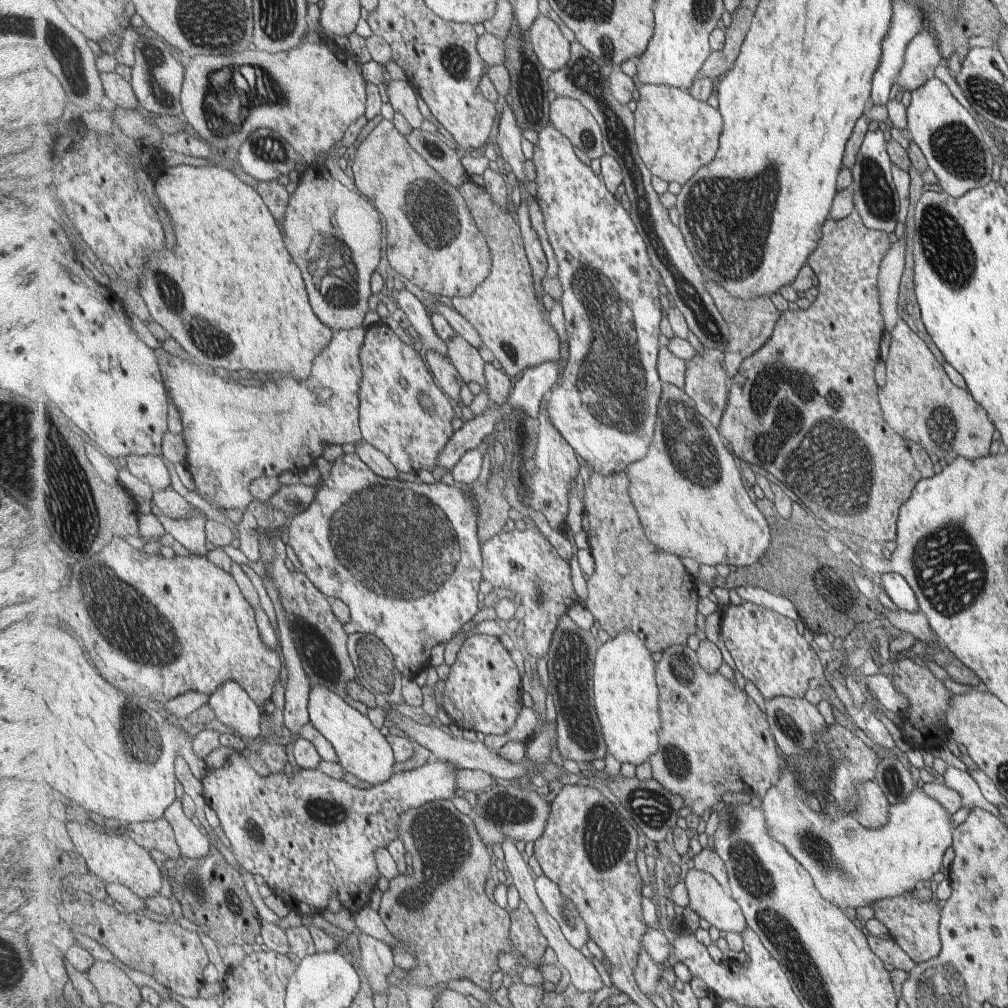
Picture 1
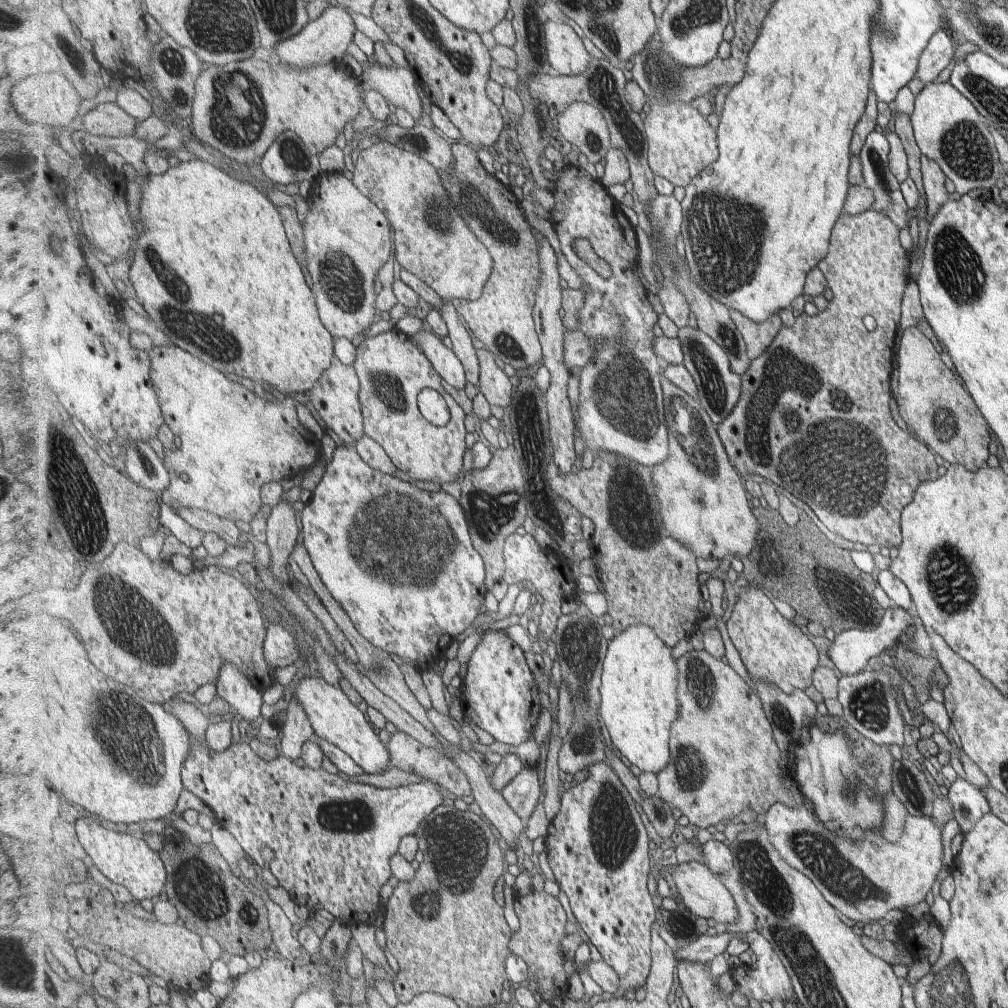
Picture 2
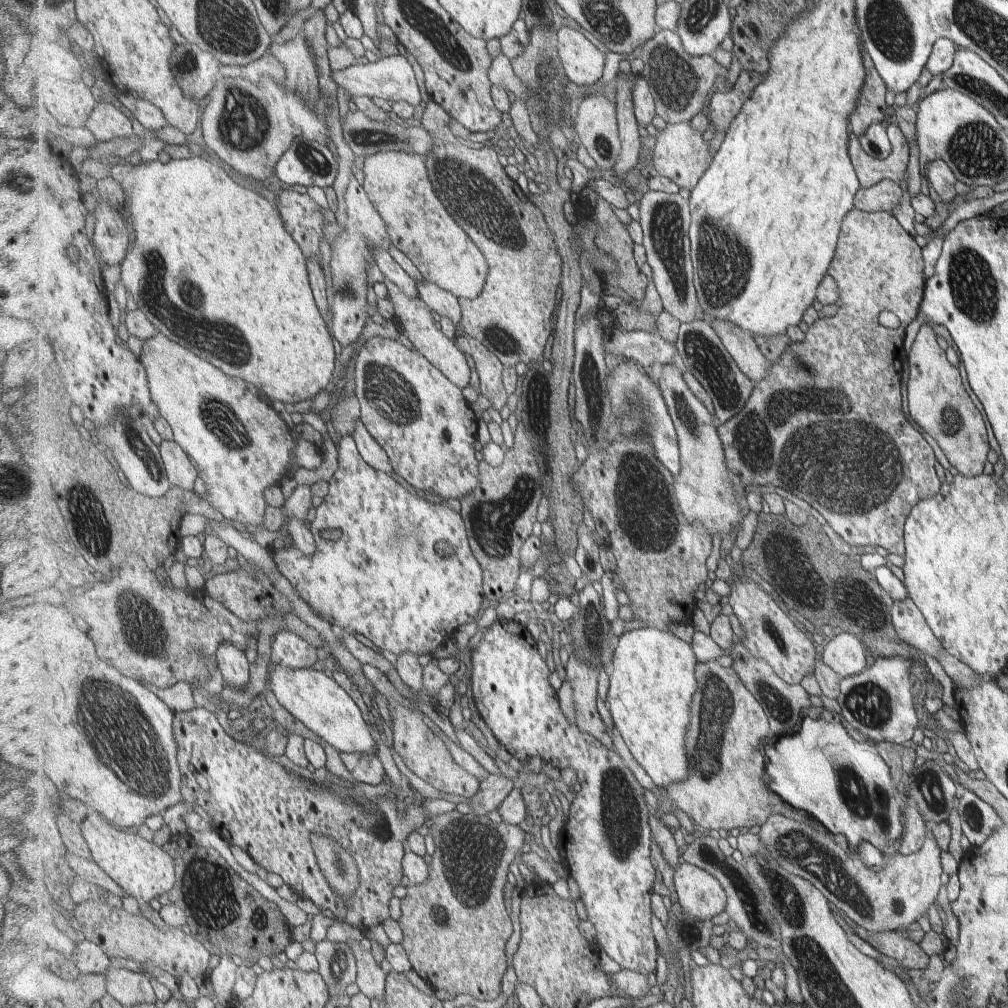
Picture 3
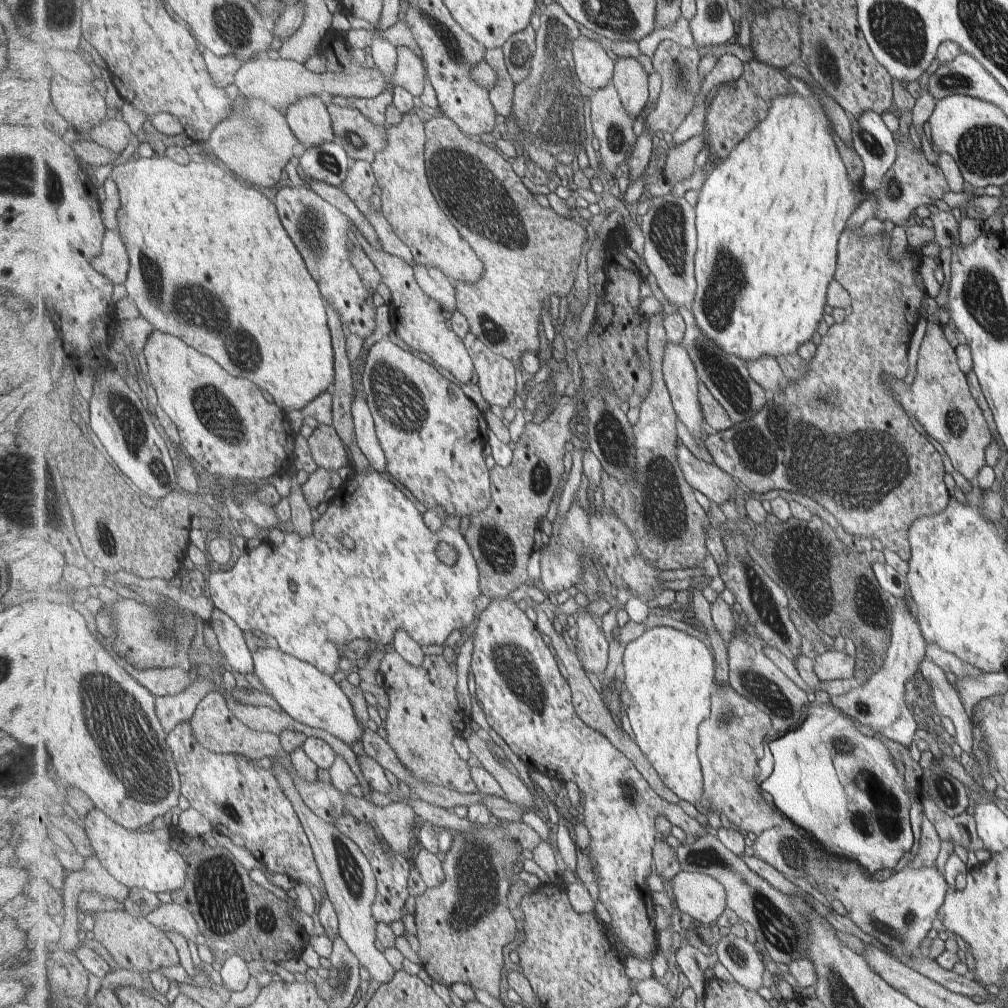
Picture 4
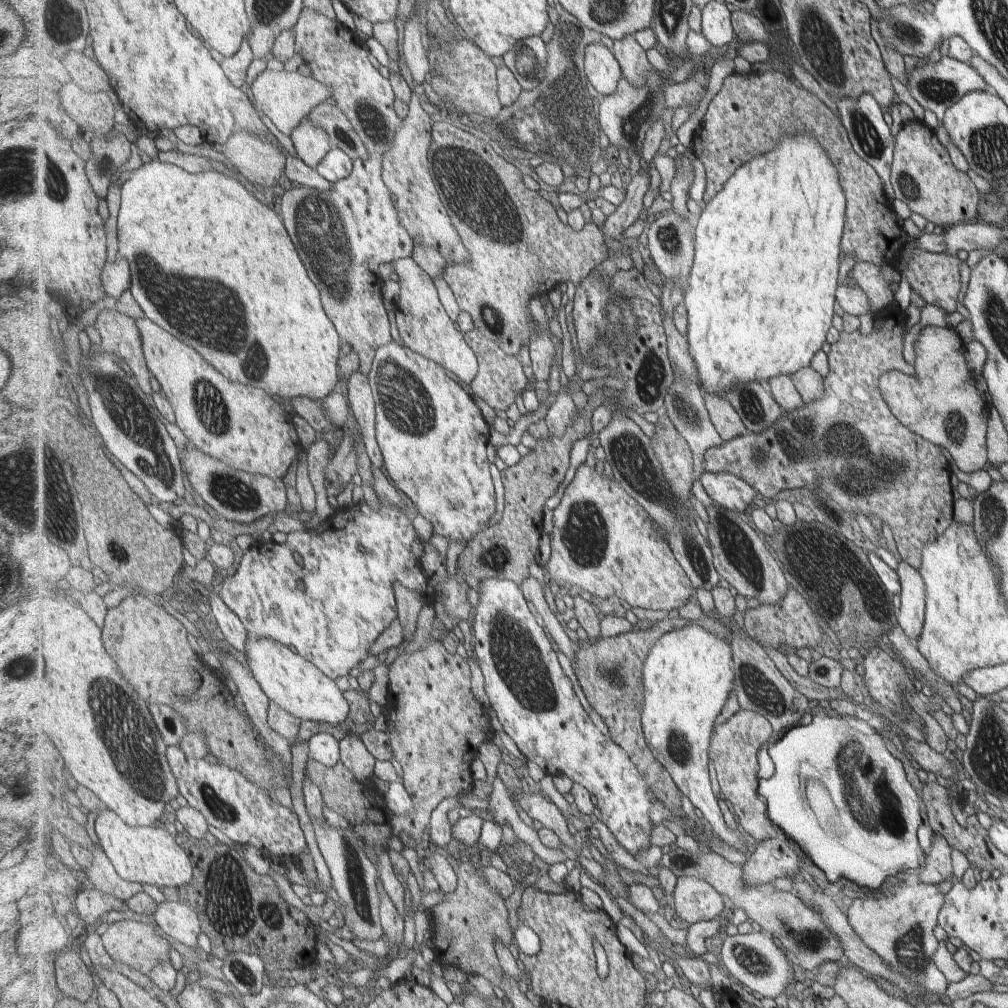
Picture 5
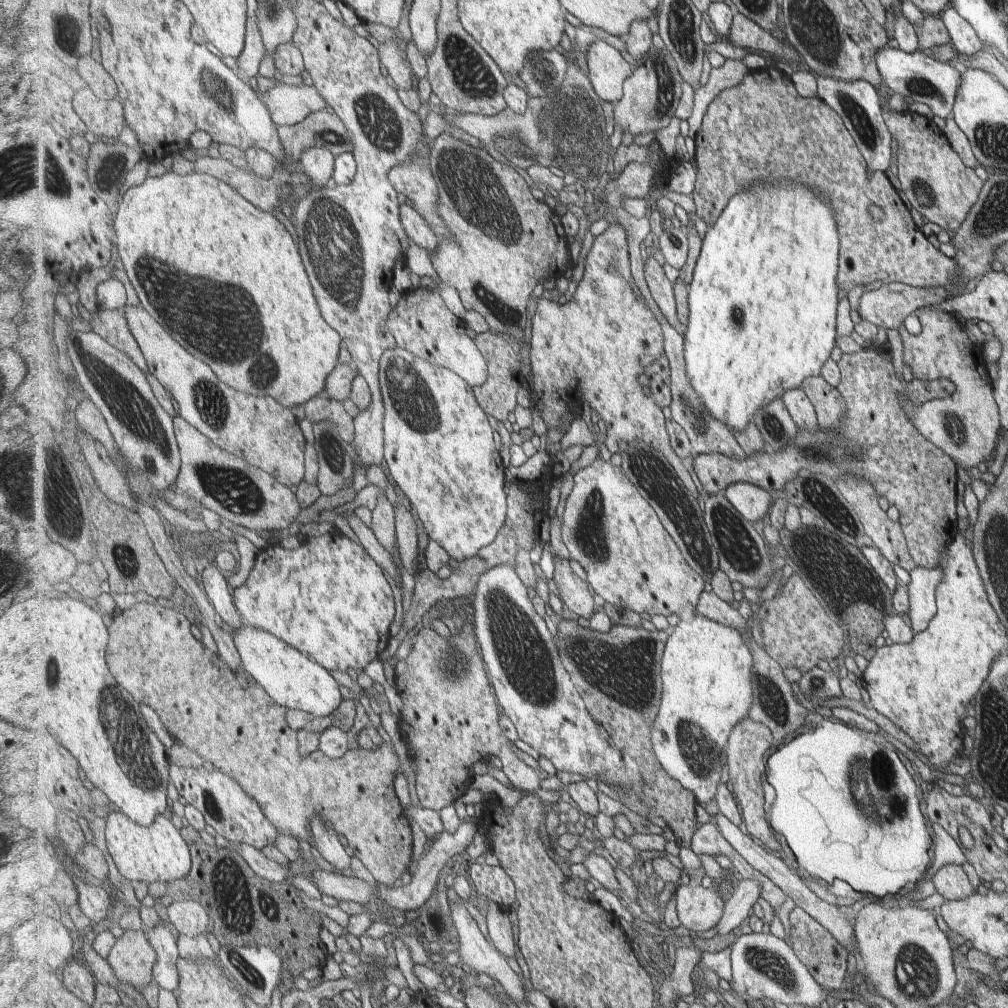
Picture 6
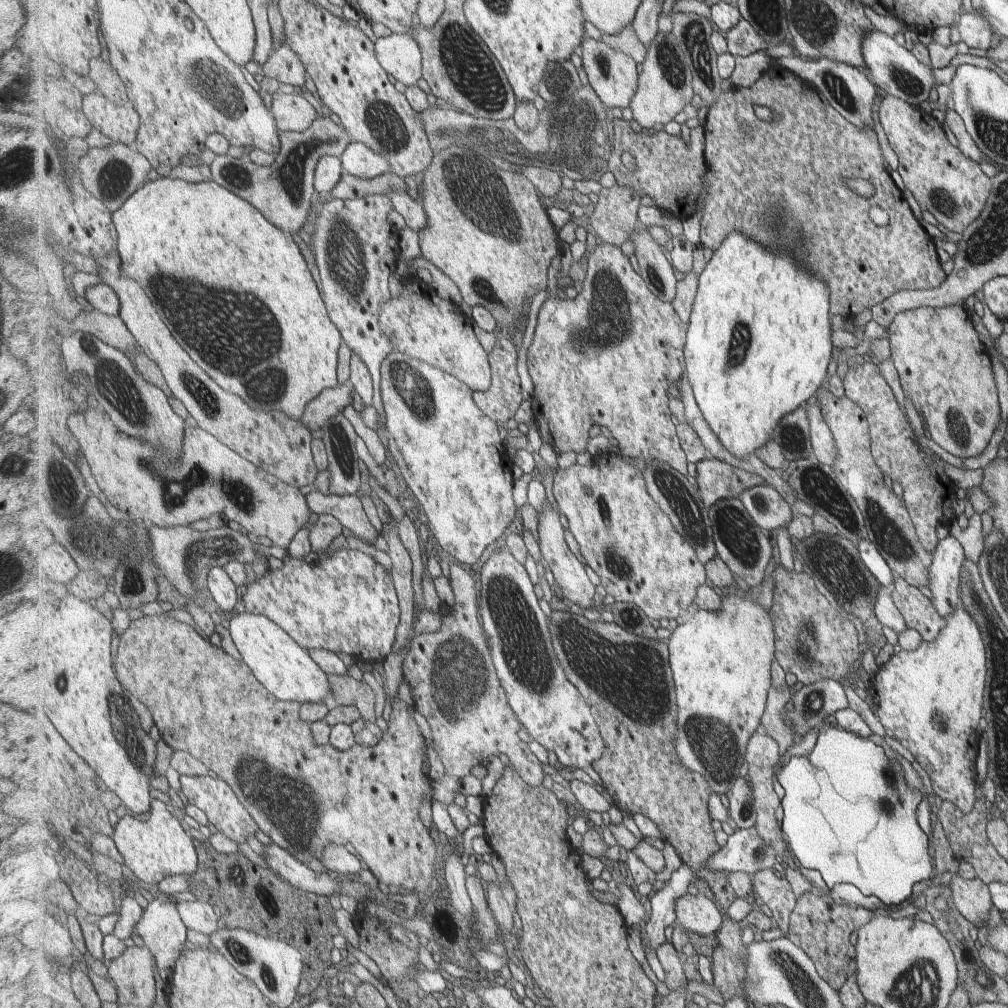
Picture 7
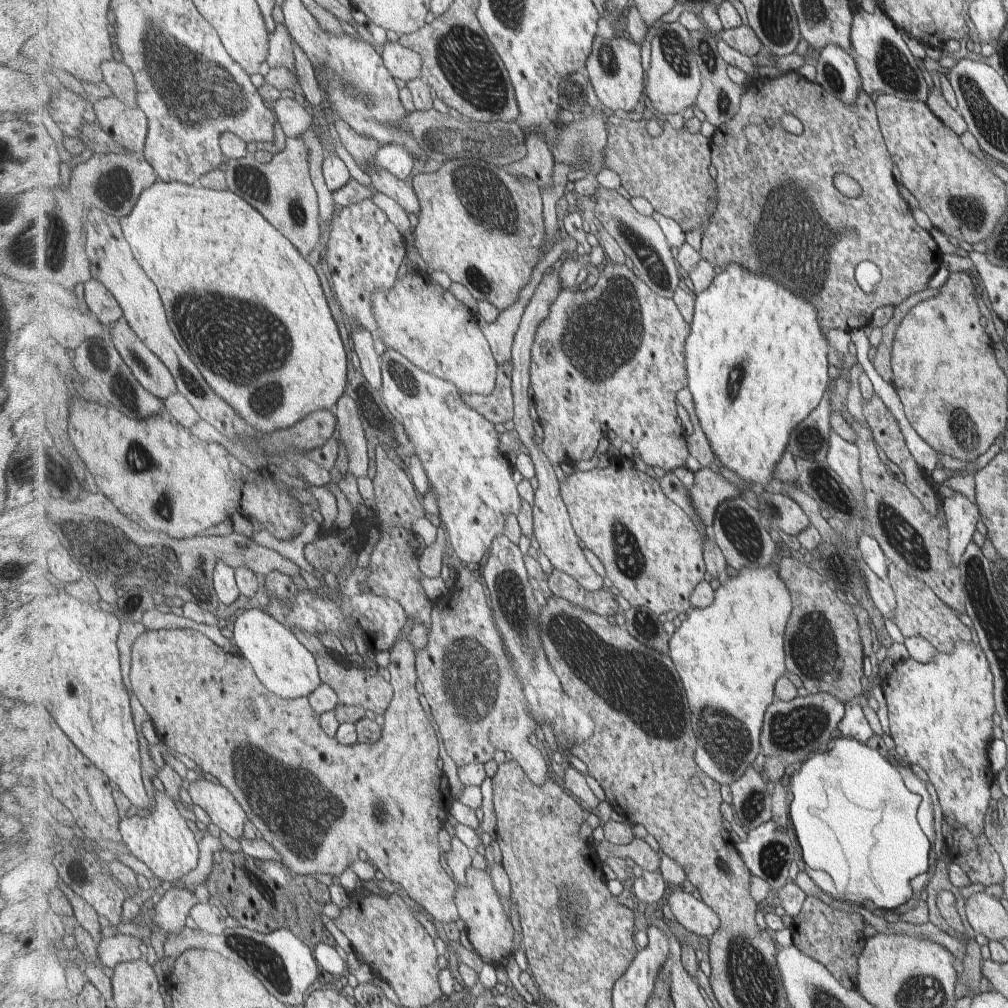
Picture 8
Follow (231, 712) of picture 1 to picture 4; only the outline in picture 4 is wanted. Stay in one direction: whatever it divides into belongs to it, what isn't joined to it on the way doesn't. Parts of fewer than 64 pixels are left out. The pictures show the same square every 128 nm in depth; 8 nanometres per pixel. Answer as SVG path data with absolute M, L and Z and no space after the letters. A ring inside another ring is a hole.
M214 608L210 624L220 645L221 666L250 675L254 672L254 658L243 638L243 629L229 614Z

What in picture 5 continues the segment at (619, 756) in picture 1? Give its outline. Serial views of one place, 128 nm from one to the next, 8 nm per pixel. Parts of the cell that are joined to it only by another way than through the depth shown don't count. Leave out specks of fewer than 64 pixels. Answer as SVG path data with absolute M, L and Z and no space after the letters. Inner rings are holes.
M689 622L683 628L665 634L655 644L655 648L651 650L651 654L647 656L647 662L643 666L643 686L646 691L645 706L643 706L643 729L647 744L654 757L670 772L683 795L692 801L692 804L704 815L703 818L714 827L715 835L719 835L725 842L737 845L737 850L746 854L747 847L755 846L756 843L741 828L731 832L718 796L713 794L713 788L711 788L713 782L711 782L711 774L709 774L711 731L731 691L738 692L737 684L735 684L738 681L734 668L735 652L731 641L727 643L725 640L695 623Z

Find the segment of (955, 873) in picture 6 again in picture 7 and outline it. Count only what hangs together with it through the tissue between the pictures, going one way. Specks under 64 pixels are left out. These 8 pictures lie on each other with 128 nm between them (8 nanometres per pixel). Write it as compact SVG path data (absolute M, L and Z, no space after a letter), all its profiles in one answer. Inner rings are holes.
M957 875L949 881L953 906L969 925L978 929L981 924L986 924L992 905L987 887L978 879L970 881Z

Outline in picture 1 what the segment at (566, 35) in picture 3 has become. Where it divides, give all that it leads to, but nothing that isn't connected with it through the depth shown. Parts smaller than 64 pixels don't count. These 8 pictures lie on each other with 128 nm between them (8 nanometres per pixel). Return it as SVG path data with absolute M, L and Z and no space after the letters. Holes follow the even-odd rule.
M539 16L532 24L531 44L539 60L548 71L561 70L571 62L573 43L569 42L559 26L547 16Z

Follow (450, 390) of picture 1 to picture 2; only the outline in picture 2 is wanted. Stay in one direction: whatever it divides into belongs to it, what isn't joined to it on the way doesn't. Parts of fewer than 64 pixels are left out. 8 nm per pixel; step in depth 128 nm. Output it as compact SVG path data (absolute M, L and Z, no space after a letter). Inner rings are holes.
M425 329L418 332L415 341L417 346L425 353L425 356L442 375L443 380L457 390L463 390L467 386L466 367L462 359L451 348L438 338L433 330Z

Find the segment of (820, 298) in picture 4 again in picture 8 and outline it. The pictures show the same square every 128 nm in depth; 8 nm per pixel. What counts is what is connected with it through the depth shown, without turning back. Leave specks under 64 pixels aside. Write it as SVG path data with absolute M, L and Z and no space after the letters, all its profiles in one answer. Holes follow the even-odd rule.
M731 264L729 268L725 268L722 273L714 277L711 285L696 296L695 316L690 337L686 342L687 387L692 394L694 409L700 426L721 468L734 472L745 485L751 484L752 487L755 487L756 492L775 487L777 484L775 472L779 468L779 462L783 462L783 454L787 454L790 448L794 430L803 421L806 421L811 416L811 412L821 404L830 386L832 379L829 377L830 365L829 358L827 358L830 349L830 342L827 342L826 332L823 330L822 321L819 318L819 310L811 302L797 296L795 292L791 292L789 288L785 288L783 284L779 284L777 280L773 280L765 274L747 270L739 264Z

